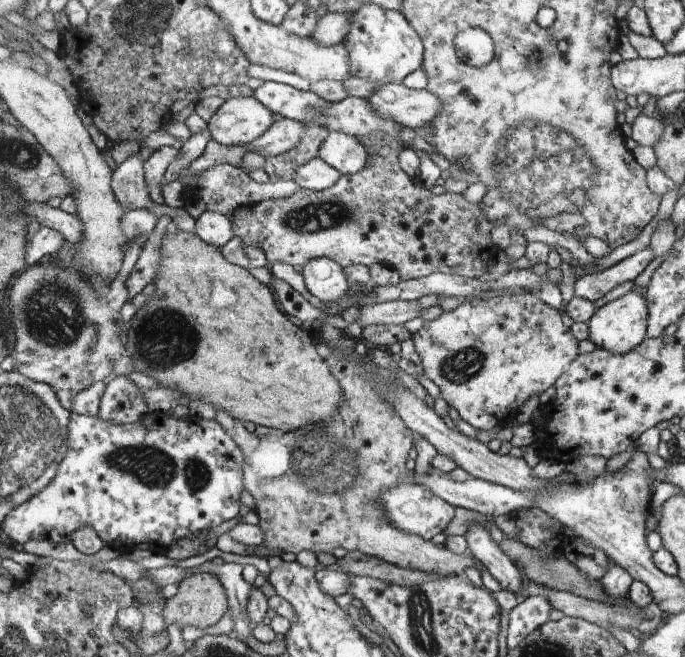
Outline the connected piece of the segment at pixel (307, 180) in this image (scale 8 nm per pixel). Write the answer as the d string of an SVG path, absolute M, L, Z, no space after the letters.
M320 157L309 160L307 164L299 166L294 173L294 181L303 189L313 191L327 190L341 180L342 174L332 168Z

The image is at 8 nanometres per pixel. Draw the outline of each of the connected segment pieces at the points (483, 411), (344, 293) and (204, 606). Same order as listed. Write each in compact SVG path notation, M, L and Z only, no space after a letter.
M523 293L518 295L507 294L499 295L489 299L473 298L467 299L459 303L457 308L442 312L435 318L435 320L427 320L423 326L412 334L414 346L418 353L424 375L431 379L433 383L439 388L441 397L458 412L460 419L465 420L471 424L475 429L479 430L493 430L495 426L504 424L511 420L512 415L525 405L525 402L533 396L533 394L540 395L544 390L549 391L551 386L557 383L557 380L569 369L569 366L580 356L579 355L579 340L575 338L572 328L563 324L563 309L551 308L549 304L545 304L541 298L538 298L534 293Z
M331 258L310 261L302 276L308 291L325 303L337 304L350 296L351 282L343 274L343 266Z
M201 572L179 583L176 594L166 600L163 616L165 616L167 626L177 623L181 628L184 626L207 628L217 624L227 614L228 609L230 605L223 582L217 575Z

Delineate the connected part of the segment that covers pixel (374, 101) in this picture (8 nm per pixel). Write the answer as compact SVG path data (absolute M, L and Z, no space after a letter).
M387 83L366 100L379 116L393 118L411 129L435 122L437 114L443 112L443 100L435 92L411 89L404 83Z

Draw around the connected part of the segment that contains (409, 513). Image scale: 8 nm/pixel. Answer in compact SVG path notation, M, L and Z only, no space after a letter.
M404 483L401 486L389 488L389 492L385 494L385 514L395 528L401 528L425 540L431 540L433 536L447 531L449 524L456 516L456 507L443 498L439 498L437 494L433 494L427 486Z

